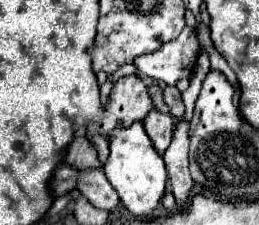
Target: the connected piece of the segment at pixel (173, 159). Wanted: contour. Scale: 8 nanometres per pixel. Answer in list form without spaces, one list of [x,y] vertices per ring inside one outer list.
[[[179,120],[175,124],[173,140],[163,154],[169,186],[171,186],[171,192],[175,194],[175,200],[179,206],[185,206],[189,192],[191,192],[191,186],[193,186],[187,154],[189,154],[189,122]]]

